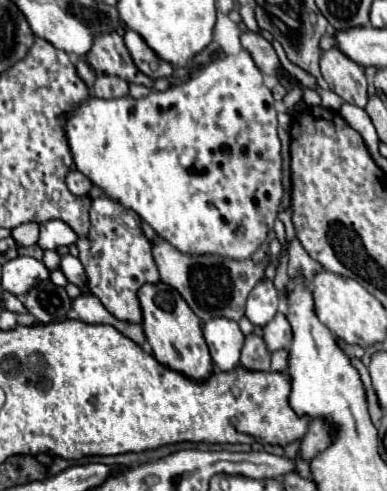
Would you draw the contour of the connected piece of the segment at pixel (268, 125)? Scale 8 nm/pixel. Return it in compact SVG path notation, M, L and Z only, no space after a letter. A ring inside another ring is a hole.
M242 49L236 55L220 53L214 61L210 61L200 73L190 77L186 83L176 85L166 91L152 91L148 97L134 99L130 95L120 97L120 99L96 99L90 97L86 103L76 107L68 119L66 119L66 135L68 143L72 149L72 157L76 163L76 169L84 173L96 187L100 187L110 199L118 201L122 207L132 209L134 213L140 215L142 221L146 221L154 233L162 239L166 239L174 249L186 255L220 255L226 259L234 261L244 261L250 259L252 253L266 243L268 231L274 227L274 221L278 217L278 207L284 199L284 185L282 185L282 145L278 137L278 119L276 119L276 109L274 109L274 97L270 89L264 83L264 75L254 63L252 55L248 49Z

